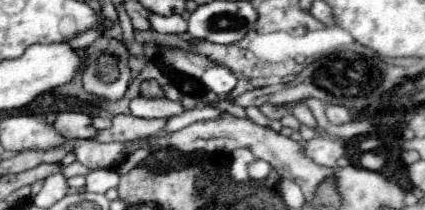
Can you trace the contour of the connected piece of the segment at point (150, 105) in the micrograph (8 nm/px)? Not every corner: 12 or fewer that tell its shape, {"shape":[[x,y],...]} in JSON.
{"shape":[[159,98],[131,100],[131,114],[139,118],[169,118],[185,108]]}

